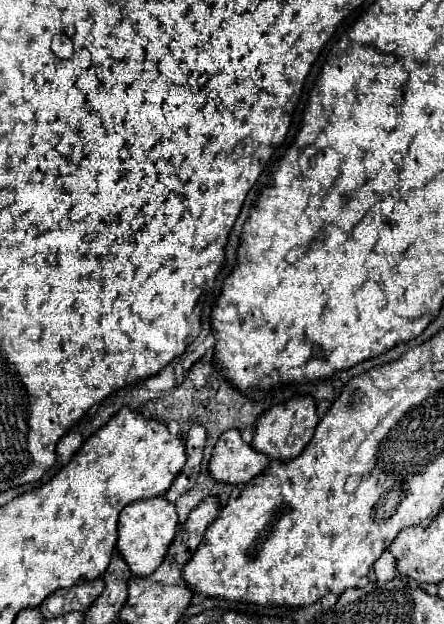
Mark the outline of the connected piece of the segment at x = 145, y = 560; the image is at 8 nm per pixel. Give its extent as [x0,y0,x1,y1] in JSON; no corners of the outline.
[116,497,178,577]

